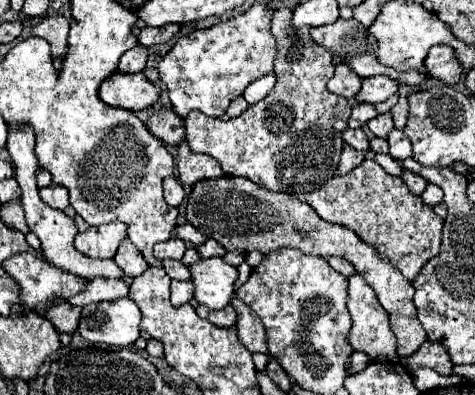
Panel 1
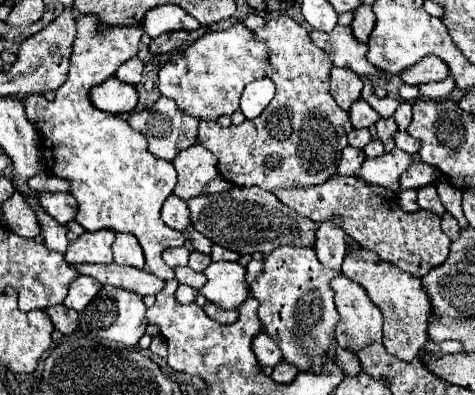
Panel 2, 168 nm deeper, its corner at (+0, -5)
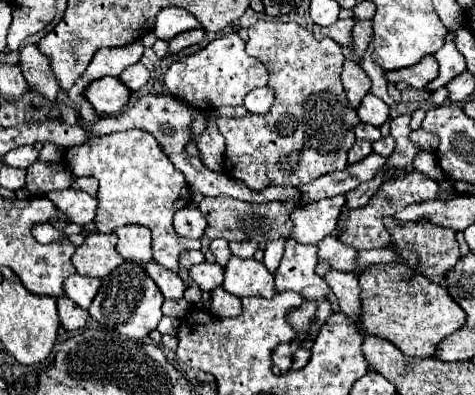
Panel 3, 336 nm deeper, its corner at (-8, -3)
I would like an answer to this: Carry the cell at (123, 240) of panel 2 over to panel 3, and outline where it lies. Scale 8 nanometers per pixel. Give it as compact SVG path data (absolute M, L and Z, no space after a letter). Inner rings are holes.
M126 225L114 231L118 235L116 251L126 259L126 261L136 261L136 263L146 263L152 259L152 249L150 249L150 231L144 225Z

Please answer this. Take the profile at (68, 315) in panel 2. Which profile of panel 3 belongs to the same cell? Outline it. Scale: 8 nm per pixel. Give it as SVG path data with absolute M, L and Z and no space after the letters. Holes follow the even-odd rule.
M68 297L58 299L58 313L60 313L60 323L66 331L82 329L90 317L88 311L76 307L76 303L72 303Z

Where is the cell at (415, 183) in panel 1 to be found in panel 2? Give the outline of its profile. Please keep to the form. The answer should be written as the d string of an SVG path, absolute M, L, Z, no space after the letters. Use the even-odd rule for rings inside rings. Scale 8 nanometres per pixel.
M408 189L400 193L400 207L404 211L418 211L418 203L416 203L416 189Z

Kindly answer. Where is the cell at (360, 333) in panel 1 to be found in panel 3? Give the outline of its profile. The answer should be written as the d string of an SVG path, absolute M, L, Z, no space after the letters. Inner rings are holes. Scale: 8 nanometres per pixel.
M328 271L324 275L324 281L336 295L340 309L348 315L356 315L356 325L360 329L360 289L358 279L352 273L340 273L340 271Z

